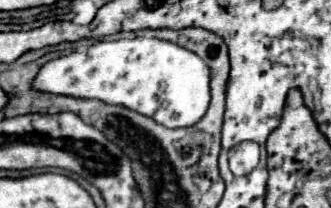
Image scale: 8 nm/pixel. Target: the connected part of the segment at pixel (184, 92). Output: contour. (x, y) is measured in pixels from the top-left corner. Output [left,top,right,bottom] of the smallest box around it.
[34,38,210,128]

